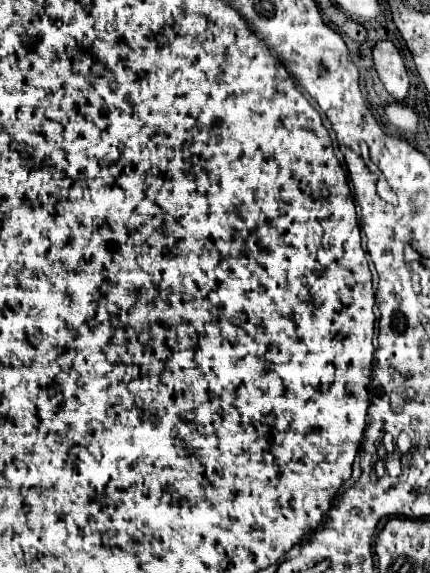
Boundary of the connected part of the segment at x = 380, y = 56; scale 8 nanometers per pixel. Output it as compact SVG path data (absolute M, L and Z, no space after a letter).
M378 41L372 47L372 57L374 57L374 67L376 67L386 91L394 99L402 101L408 93L410 79L408 79L406 65L404 65L396 45L392 41Z

